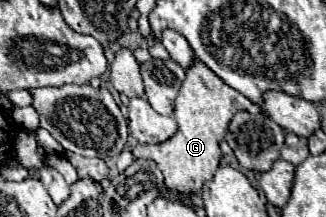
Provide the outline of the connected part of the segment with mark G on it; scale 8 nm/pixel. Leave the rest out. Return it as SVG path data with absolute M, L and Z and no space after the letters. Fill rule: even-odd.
M194 60L194 66L186 70L186 80L182 82L180 94L176 98L174 116L178 120L178 132L162 144L136 144L132 154L134 158L156 162L164 174L164 184L168 190L176 190L186 196L198 194L202 192L204 182L208 182L218 170L222 160L218 144L224 140L232 116L240 110L250 114L264 112L262 106L252 104L246 96L238 94L238 90L226 86L226 82L222 82L216 74L210 74L202 62Z

